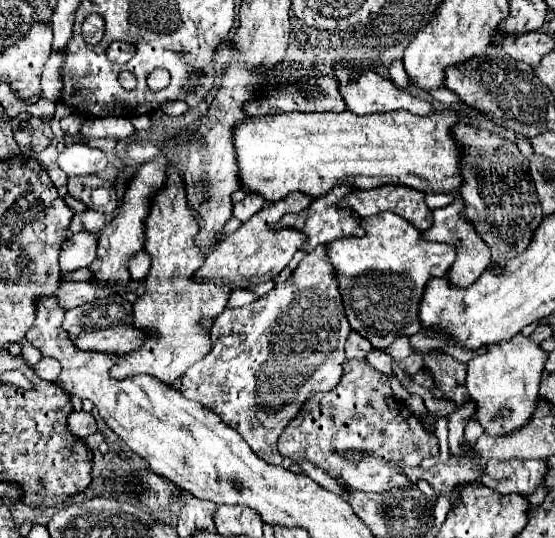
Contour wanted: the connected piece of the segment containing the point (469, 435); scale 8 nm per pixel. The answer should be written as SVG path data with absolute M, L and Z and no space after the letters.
M469 420L469 424L467 424L467 428L465 428L465 440L469 442L469 444L473 444L479 436L483 434L483 428L481 428L481 424L477 422L477 420Z

